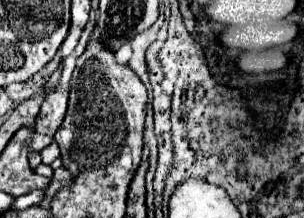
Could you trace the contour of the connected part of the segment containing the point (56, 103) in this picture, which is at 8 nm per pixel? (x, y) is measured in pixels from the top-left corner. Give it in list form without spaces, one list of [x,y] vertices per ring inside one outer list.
[[[54,89],[44,95],[44,103],[40,107],[40,113],[36,117],[36,131],[44,135],[54,135],[60,127],[68,105],[68,91],[66,89]]]

